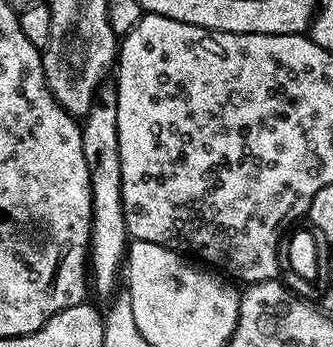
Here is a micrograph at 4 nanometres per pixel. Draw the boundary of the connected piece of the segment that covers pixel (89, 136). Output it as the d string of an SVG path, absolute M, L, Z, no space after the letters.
M105 81L100 84L91 109L83 116L80 136L82 157L86 157L86 169L90 173L92 190L91 254L112 255L115 251L123 252L130 236L128 226L124 223L122 209L122 163L118 153L118 101L115 86L111 82Z

